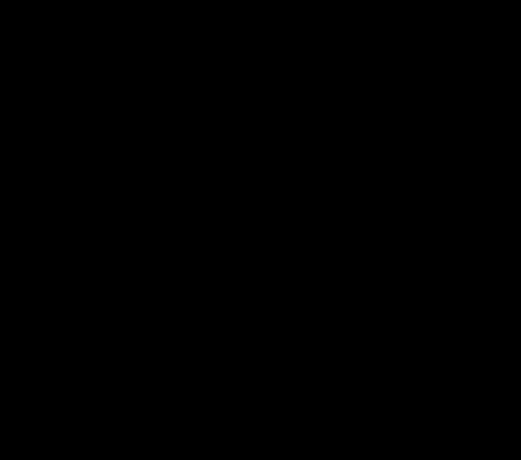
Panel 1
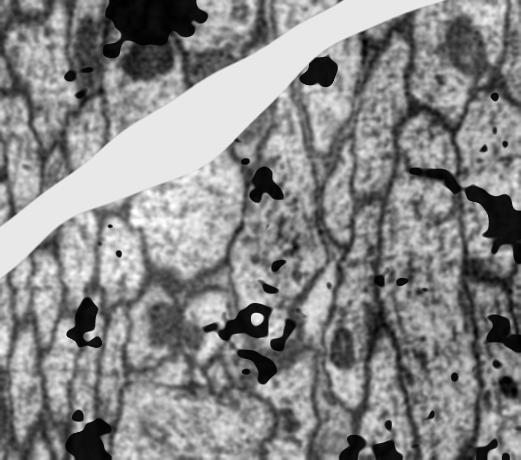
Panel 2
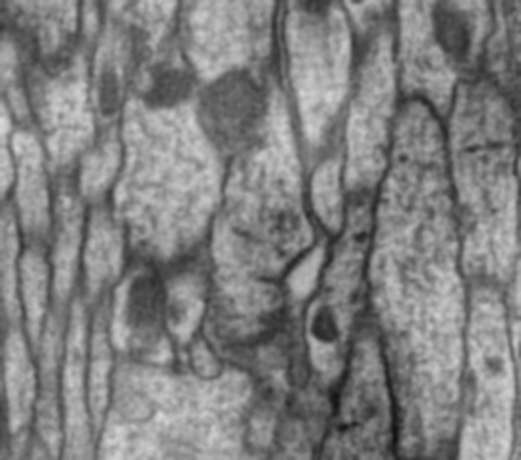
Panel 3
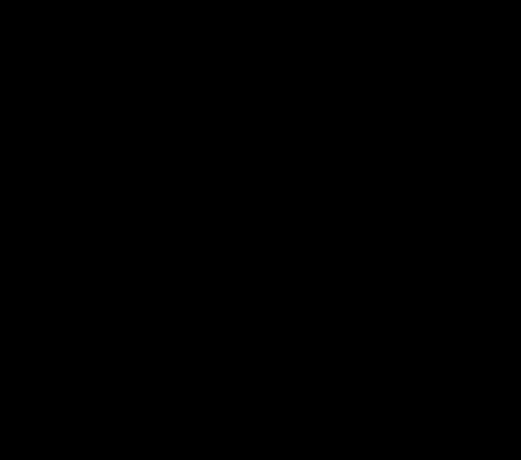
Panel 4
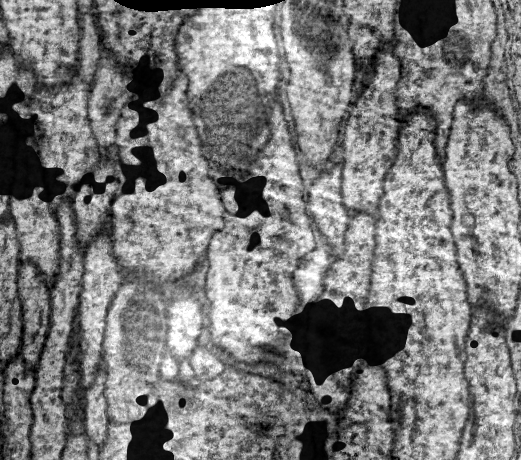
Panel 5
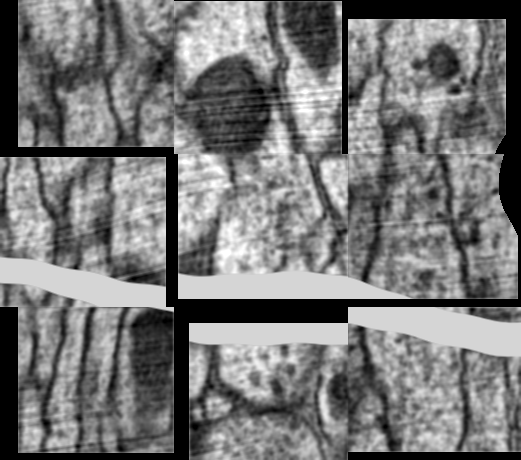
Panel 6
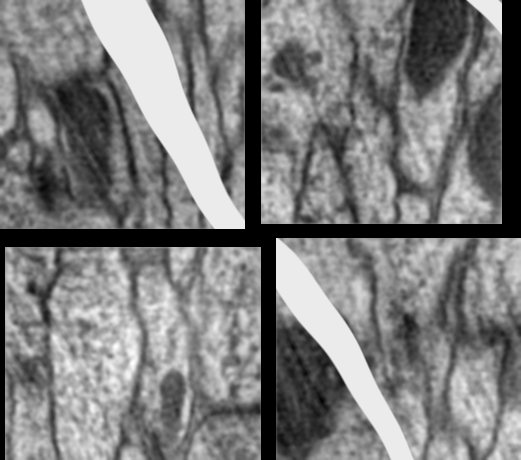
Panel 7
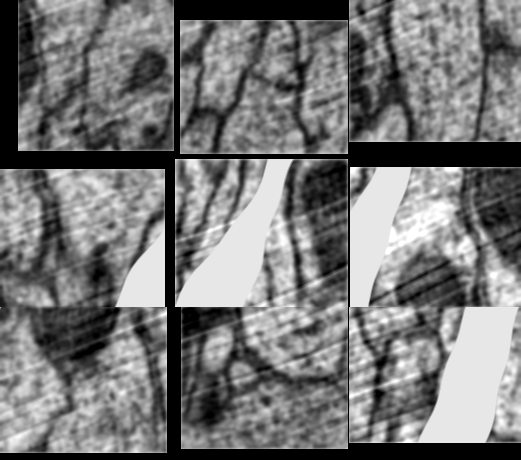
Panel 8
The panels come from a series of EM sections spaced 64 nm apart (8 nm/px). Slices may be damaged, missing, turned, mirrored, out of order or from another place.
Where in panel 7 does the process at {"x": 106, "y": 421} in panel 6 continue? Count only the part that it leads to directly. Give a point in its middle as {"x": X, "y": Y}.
{"x": 130, "y": 219}

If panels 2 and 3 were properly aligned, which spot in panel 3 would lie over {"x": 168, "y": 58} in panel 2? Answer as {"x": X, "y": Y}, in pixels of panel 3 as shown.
{"x": 188, "y": 88}

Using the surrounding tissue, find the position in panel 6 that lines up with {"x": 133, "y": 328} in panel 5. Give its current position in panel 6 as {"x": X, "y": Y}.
{"x": 147, "y": 339}

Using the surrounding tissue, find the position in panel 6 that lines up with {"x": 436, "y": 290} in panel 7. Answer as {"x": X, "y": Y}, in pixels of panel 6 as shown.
{"x": 127, "y": 39}

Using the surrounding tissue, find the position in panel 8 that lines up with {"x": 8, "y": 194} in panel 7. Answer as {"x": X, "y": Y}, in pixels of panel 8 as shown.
{"x": 255, "y": 413}

